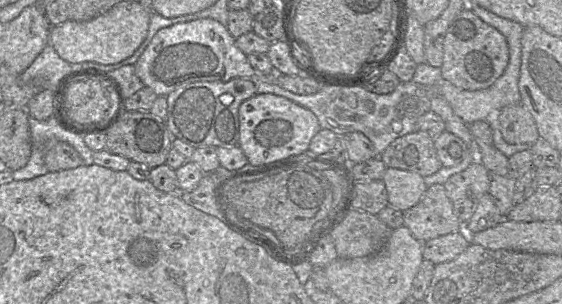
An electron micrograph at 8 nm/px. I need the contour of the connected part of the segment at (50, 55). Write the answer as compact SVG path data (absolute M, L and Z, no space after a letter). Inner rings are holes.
M47 44L31 65L18 77L24 83L40 79L41 88L51 90L70 70L71 64L63 60L53 47Z

